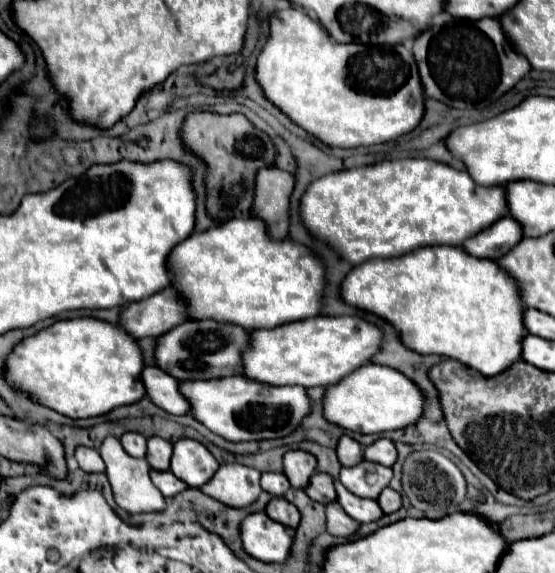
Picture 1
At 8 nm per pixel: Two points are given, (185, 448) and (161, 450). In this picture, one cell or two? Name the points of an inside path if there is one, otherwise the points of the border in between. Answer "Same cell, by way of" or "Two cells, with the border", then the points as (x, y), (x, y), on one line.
Two cells, with the border (170, 469), (174, 444)

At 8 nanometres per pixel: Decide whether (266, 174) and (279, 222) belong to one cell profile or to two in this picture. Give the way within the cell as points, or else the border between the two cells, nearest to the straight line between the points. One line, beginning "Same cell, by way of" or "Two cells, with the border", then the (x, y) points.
Same cell, by way of (271, 198)

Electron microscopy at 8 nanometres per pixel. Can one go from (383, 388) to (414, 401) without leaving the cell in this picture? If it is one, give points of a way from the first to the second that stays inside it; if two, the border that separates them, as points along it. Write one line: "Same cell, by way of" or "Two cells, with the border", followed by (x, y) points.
Same cell, by way of (384, 392)

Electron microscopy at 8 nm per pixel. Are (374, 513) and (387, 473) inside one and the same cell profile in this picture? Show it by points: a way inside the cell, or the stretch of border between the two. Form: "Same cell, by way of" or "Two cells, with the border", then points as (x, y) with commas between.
Two cells, with the border (337, 480), (355, 496), (378, 499)

